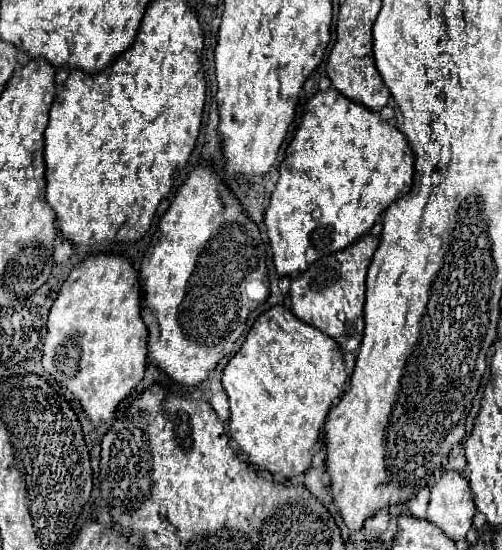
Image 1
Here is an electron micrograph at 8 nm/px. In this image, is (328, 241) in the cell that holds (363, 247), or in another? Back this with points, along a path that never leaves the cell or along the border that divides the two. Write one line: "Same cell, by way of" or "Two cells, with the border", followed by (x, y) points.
Two cells, with the border (291, 277), (296, 277), (299, 273), (305, 272), (316, 260), (331, 253), (339, 252), (346, 248), (346, 246), (353, 244), (359, 237), (370, 233)

